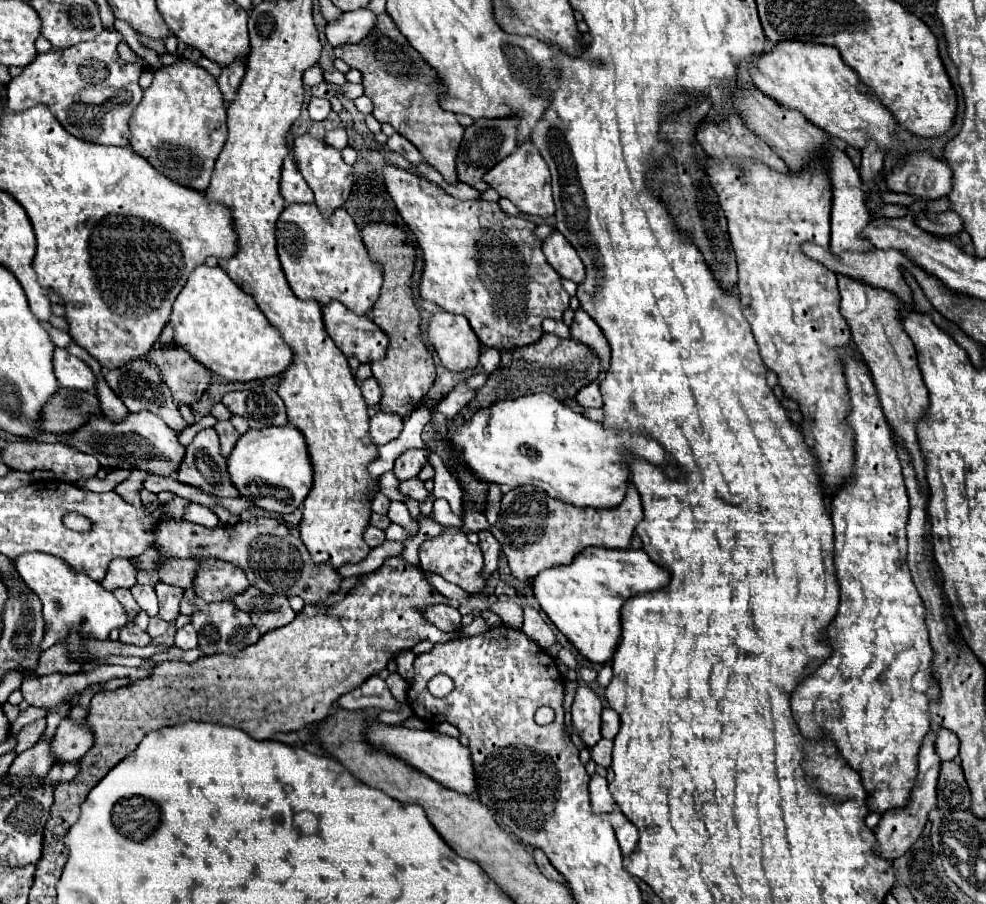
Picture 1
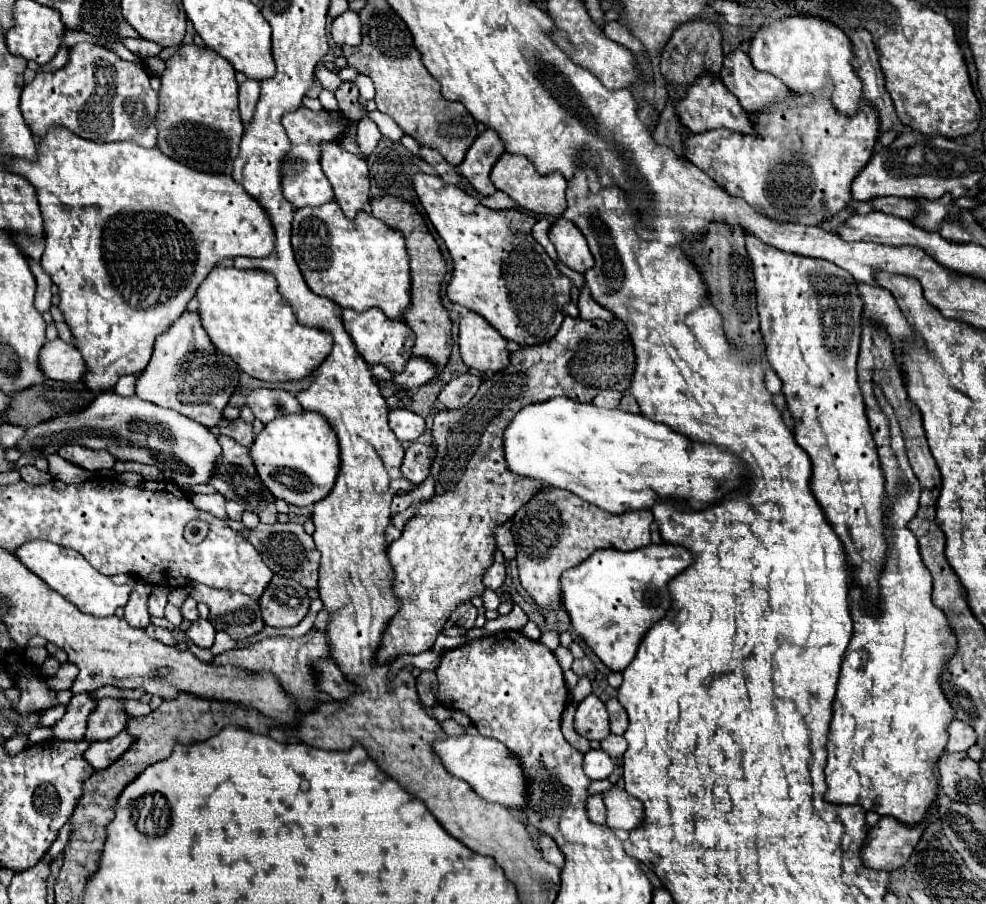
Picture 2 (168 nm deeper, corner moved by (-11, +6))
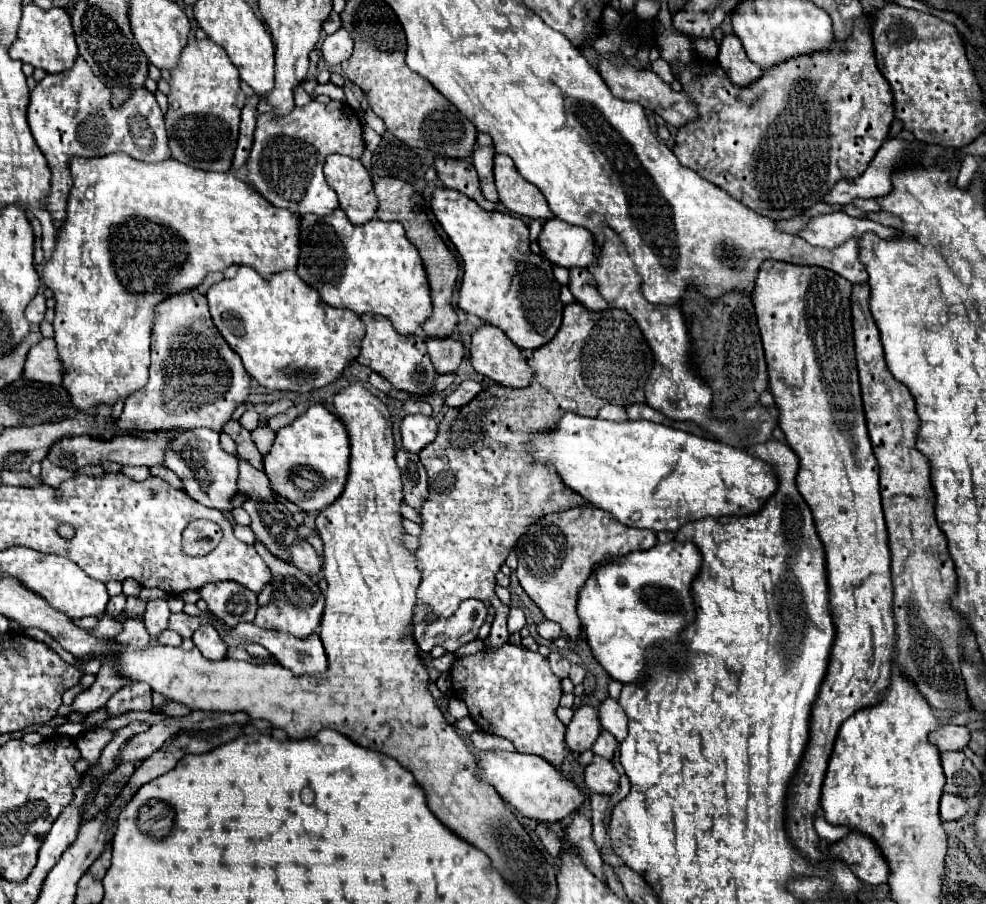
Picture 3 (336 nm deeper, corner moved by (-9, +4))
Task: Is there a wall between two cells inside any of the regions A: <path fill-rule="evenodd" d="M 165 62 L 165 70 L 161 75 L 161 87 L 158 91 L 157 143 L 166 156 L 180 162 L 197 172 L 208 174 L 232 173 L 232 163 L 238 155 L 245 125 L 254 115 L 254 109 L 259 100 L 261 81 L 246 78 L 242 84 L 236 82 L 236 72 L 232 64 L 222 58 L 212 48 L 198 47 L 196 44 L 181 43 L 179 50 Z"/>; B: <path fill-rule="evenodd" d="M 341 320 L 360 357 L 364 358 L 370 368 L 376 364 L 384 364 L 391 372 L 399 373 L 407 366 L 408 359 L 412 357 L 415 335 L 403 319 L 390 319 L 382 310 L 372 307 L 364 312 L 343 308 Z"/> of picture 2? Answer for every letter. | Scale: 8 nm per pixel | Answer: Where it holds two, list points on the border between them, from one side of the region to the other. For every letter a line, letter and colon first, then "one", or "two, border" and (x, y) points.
A: two, border (239, 85), (237, 91), (238, 113), (245, 124)
B: one

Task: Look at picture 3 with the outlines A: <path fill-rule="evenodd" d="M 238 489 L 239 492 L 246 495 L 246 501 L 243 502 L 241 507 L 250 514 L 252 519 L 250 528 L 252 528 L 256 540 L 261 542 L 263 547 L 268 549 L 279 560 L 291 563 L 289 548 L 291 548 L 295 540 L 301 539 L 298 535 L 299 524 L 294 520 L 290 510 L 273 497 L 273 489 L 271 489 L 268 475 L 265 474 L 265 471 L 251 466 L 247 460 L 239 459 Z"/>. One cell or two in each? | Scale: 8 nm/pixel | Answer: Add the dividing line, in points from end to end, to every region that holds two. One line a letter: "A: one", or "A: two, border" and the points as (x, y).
A: one

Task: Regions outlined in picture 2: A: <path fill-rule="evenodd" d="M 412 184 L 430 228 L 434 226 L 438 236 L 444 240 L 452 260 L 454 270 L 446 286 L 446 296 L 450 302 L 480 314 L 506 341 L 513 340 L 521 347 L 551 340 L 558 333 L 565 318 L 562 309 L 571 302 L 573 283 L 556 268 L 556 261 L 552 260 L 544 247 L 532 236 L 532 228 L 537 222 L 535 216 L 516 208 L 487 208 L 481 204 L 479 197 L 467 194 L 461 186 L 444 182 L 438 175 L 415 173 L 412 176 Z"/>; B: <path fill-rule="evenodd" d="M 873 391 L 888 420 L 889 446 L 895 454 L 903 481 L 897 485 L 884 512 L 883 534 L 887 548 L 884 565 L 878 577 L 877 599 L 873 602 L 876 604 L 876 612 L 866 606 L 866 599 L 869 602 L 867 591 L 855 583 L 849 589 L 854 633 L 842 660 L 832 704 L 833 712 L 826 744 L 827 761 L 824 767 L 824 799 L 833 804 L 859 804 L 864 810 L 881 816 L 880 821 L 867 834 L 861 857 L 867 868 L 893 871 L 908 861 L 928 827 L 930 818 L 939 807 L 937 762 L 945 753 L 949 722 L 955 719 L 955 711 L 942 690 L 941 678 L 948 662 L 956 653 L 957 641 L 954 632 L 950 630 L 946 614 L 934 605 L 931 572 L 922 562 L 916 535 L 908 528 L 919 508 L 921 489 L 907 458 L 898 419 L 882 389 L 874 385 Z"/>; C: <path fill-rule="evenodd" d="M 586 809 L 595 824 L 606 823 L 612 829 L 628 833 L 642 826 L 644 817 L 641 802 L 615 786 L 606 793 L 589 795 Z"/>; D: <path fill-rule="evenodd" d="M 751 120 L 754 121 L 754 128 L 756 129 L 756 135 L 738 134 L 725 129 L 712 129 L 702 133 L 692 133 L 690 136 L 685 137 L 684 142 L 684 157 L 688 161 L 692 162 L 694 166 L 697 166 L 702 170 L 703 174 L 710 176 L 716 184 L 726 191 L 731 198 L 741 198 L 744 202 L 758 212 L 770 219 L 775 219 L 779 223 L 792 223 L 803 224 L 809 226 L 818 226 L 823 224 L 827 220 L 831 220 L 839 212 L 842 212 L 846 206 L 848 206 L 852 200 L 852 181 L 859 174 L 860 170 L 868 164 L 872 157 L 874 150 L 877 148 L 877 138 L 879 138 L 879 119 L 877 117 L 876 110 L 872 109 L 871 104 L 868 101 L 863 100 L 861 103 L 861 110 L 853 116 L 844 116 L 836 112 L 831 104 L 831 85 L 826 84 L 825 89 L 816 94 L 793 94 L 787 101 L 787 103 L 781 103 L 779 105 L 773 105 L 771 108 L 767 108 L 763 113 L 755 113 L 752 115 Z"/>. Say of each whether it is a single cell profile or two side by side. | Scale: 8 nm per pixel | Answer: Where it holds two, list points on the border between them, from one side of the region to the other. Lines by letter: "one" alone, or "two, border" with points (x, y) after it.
A: one
B: two, border (937, 800), (916, 823), (908, 824), (891, 815), (881, 817)
C: two, border (603, 793), (605, 808), (606, 822)
D: one

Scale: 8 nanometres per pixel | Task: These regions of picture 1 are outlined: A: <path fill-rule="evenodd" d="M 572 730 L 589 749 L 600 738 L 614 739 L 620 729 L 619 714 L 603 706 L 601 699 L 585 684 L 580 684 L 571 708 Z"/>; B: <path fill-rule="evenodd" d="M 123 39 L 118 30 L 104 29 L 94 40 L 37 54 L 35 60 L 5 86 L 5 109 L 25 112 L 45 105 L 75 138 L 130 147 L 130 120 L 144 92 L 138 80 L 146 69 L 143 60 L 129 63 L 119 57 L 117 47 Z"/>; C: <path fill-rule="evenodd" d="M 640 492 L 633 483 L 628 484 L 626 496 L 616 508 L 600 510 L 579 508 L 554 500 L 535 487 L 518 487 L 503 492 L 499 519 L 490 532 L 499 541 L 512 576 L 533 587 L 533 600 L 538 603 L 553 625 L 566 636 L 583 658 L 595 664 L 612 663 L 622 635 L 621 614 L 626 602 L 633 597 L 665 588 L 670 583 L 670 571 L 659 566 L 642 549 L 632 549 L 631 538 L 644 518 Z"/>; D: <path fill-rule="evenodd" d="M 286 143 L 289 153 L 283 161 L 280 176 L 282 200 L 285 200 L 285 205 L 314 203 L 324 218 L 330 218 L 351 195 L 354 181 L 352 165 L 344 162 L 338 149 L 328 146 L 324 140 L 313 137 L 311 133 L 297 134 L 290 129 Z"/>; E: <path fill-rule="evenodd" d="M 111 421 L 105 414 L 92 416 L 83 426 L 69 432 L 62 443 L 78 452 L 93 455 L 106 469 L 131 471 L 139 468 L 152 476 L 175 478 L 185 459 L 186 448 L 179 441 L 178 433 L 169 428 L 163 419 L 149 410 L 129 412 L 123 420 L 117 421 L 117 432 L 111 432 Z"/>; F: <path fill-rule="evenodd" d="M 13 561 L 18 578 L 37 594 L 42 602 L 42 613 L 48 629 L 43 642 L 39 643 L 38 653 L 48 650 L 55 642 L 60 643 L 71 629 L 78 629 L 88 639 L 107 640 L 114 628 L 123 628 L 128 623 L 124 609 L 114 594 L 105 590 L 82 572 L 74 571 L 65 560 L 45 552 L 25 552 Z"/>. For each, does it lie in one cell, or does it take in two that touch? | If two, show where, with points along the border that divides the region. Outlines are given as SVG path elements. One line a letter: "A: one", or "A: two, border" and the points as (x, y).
A: two, border (604, 708), (600, 712), (600, 733), (602, 736)
B: one
C: two, border (630, 547), (621, 549), (599, 546), (585, 547), (568, 564), (545, 569), (530, 583)
D: two, border (297, 134), (294, 137), (292, 147), (293, 159), (298, 171), (312, 192), (314, 202)
E: one
F: one

